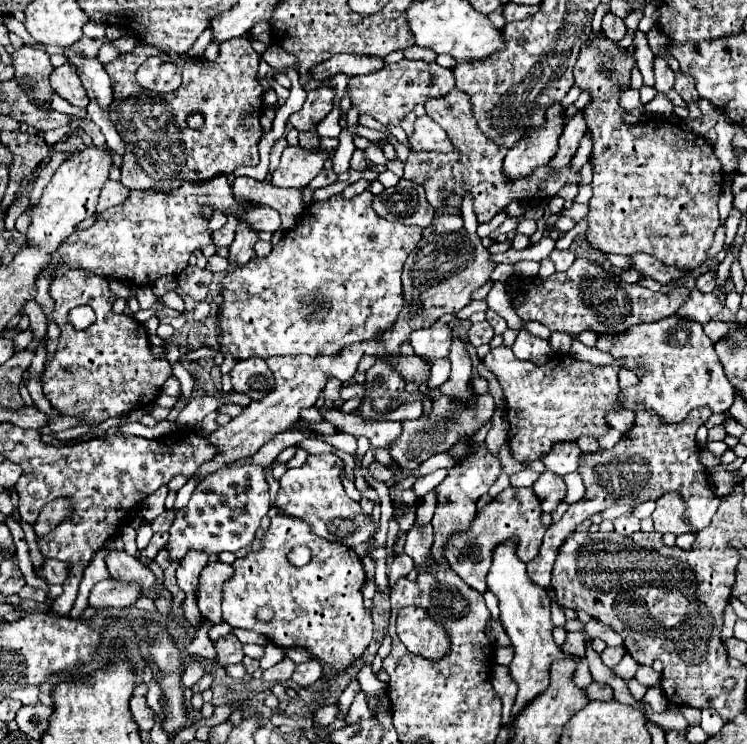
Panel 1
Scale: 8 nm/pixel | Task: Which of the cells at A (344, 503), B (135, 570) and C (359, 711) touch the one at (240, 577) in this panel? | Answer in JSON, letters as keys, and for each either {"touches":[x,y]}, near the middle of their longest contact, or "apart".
{"A":{"touches":[317,535]},"B":"apart","C":"apart"}

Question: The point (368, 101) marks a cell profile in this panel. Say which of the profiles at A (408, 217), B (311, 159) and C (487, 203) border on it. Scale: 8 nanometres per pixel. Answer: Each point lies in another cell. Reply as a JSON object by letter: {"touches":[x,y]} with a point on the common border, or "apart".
{"A":"apart","B":"apart","C":{"touches":[439,96]}}

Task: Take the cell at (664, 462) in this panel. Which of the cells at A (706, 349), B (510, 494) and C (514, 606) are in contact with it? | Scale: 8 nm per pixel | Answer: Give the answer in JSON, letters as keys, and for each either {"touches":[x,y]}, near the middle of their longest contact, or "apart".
{"A":{"touches":[681,420]},"B":{"touches":[539,547]},"C":{"touches":[530,579]}}

